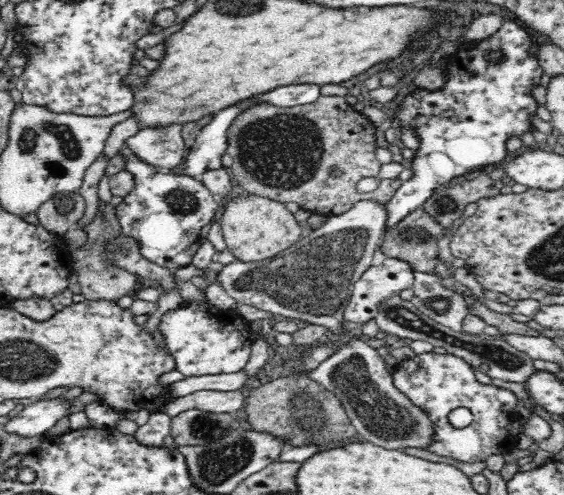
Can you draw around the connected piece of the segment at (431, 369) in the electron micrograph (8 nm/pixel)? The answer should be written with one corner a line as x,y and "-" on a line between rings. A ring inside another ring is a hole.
424,352
397,361
396,369
390,372
392,386
396,387
396,390
402,393
409,400
409,403
413,403
415,407
424,411
432,425
432,438
424,447
425,451
435,453
439,457
446,457
449,461
471,465
471,463
487,461
491,455
507,453
515,448
515,441
522,431
520,416
517,412
519,398
511,389
479,382
476,375
473,374
473,367
466,359
453,354
-
457,407
465,407
473,415
471,423
466,427
454,427
447,418
447,415

